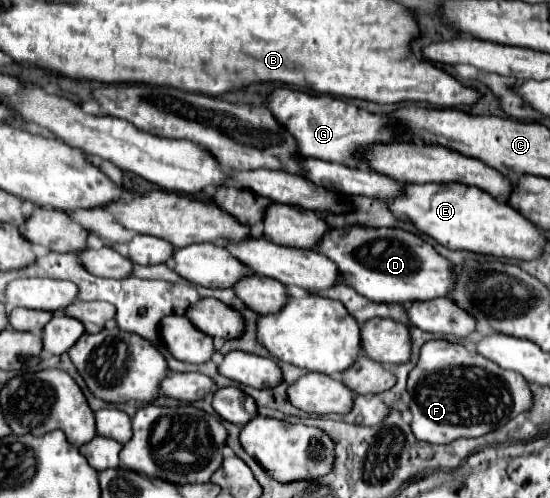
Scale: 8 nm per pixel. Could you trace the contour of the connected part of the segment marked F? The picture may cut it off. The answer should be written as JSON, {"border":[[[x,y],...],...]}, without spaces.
{"border":[[[431,340],[421,348],[419,362],[409,374],[407,392],[411,394],[409,408],[413,414],[413,434],[417,440],[429,444],[451,444],[457,438],[479,438],[499,426],[505,426],[511,418],[533,406],[533,392],[521,374],[503,370],[495,362],[465,348],[465,344],[447,340]]]}

